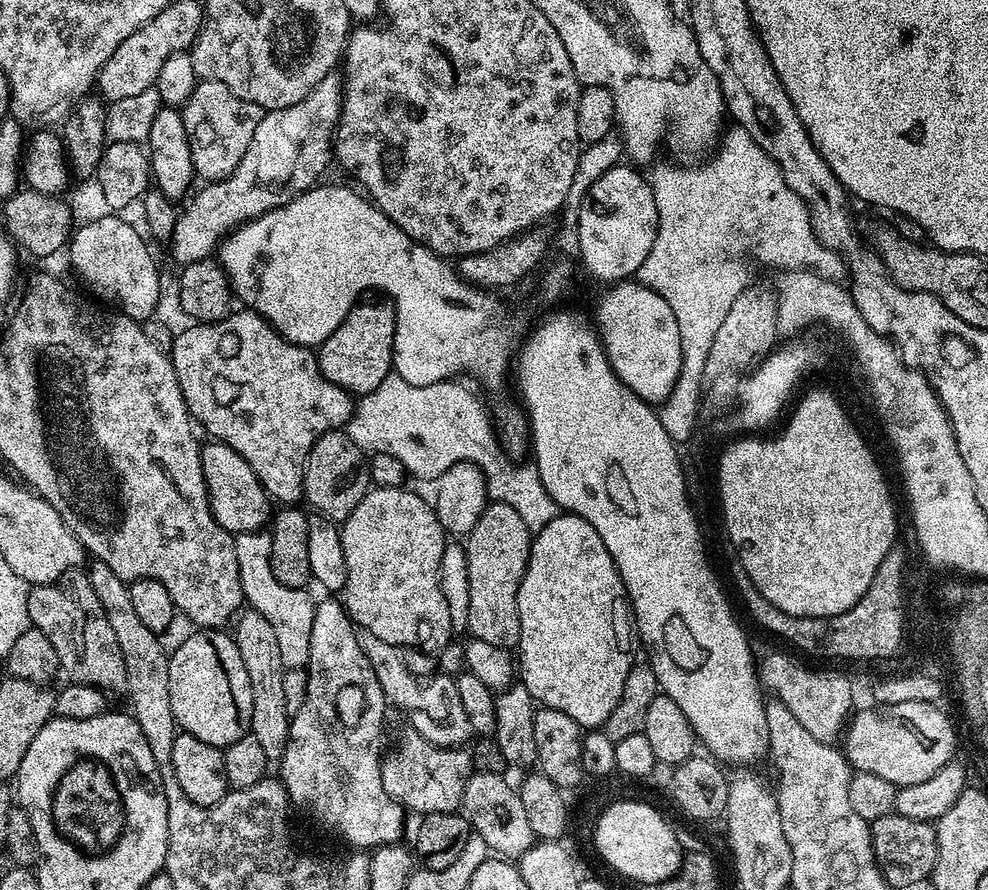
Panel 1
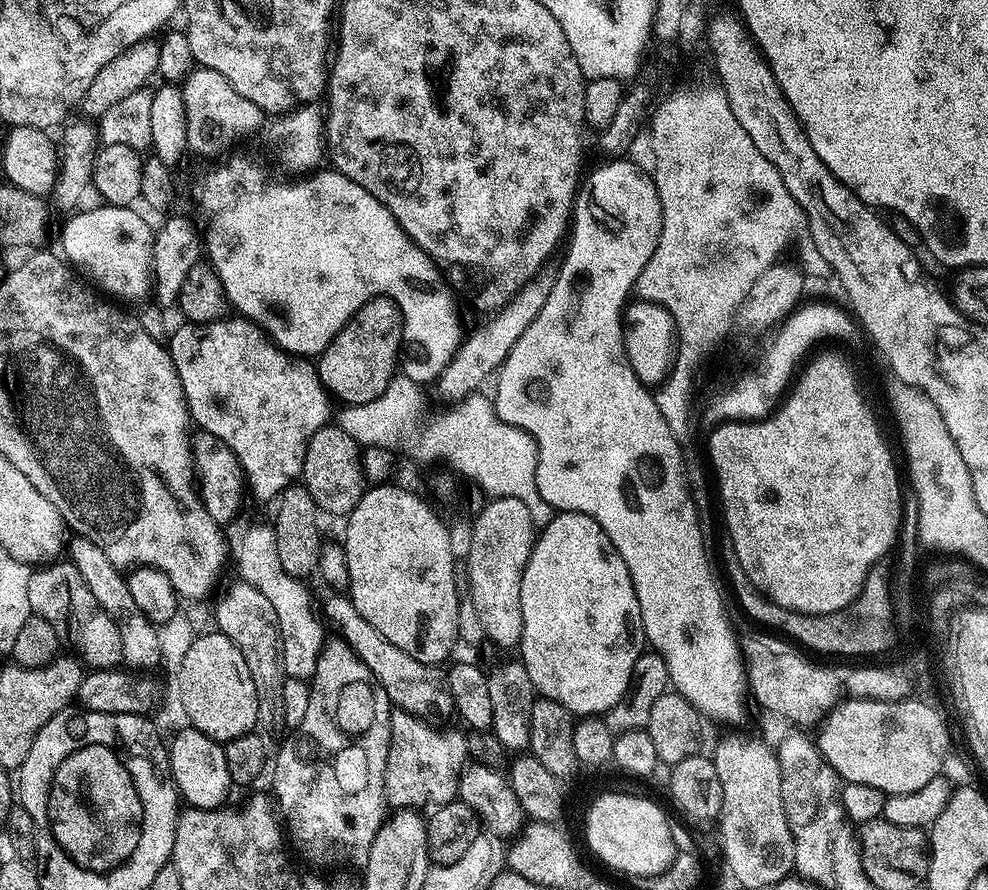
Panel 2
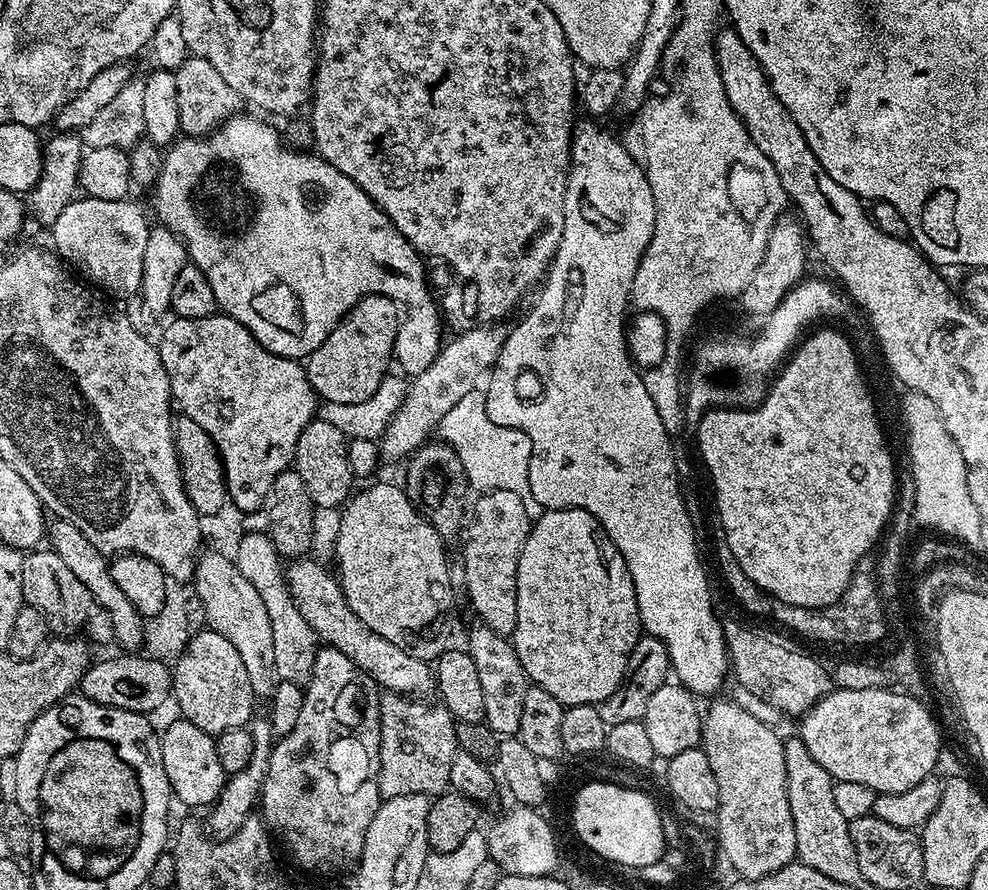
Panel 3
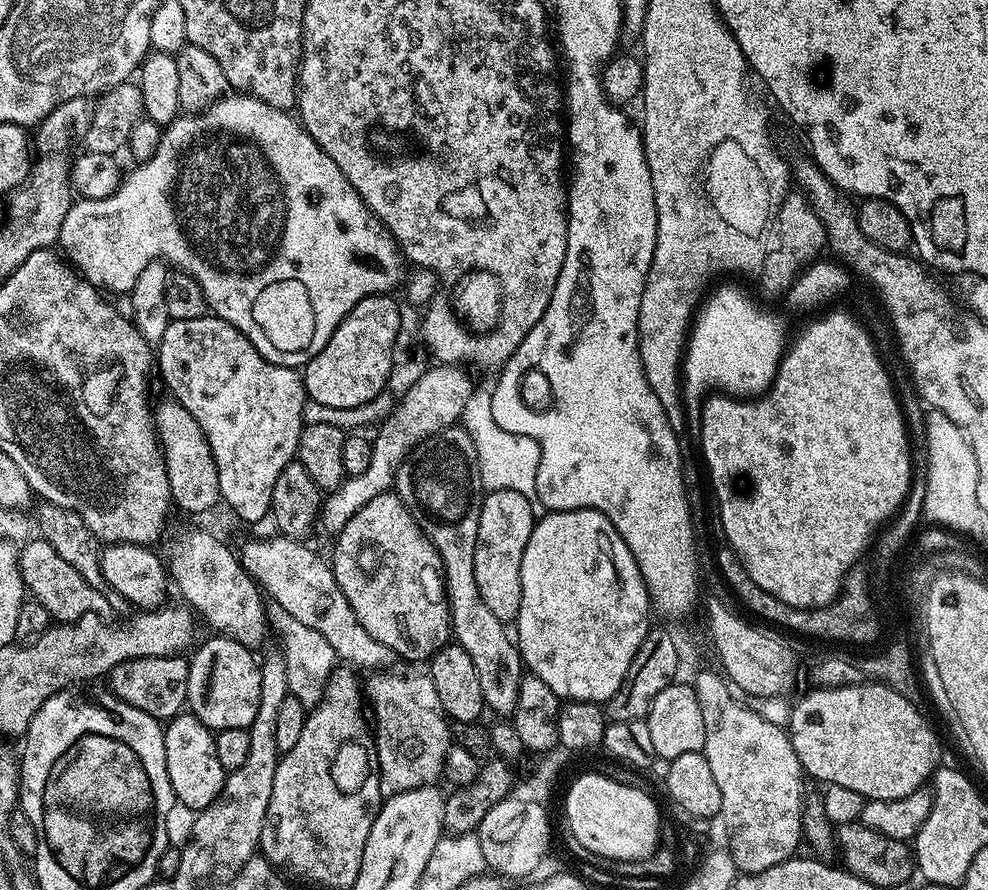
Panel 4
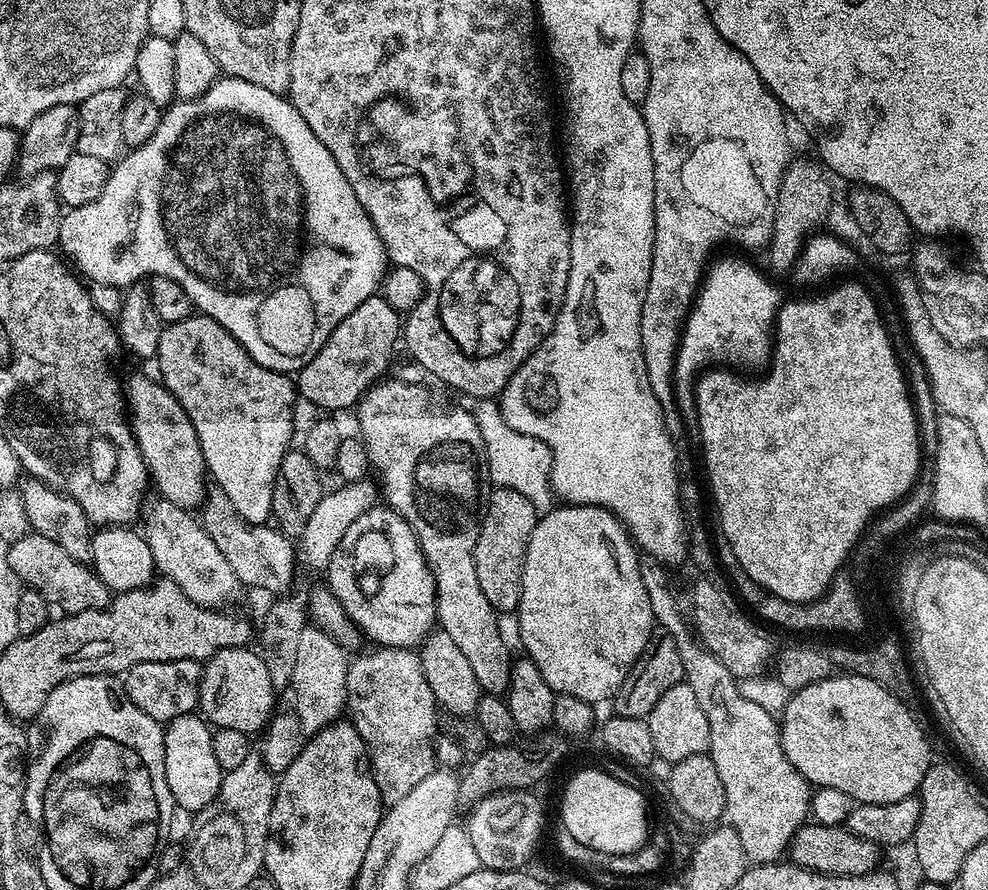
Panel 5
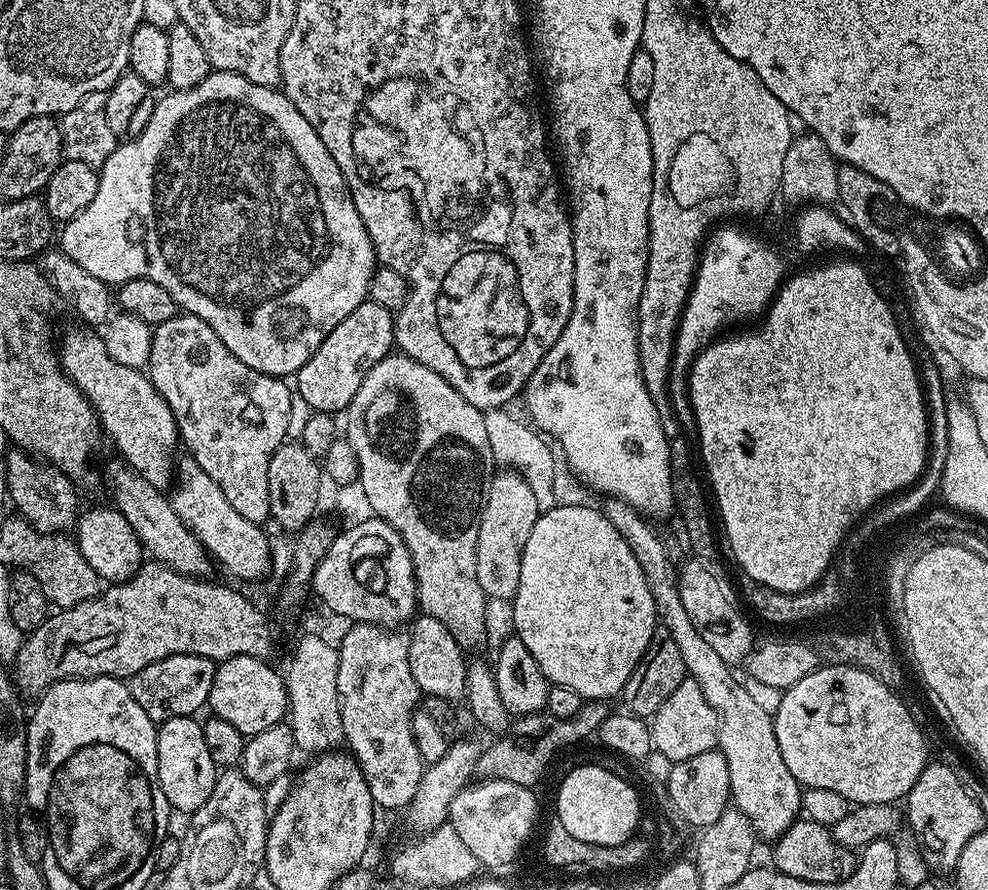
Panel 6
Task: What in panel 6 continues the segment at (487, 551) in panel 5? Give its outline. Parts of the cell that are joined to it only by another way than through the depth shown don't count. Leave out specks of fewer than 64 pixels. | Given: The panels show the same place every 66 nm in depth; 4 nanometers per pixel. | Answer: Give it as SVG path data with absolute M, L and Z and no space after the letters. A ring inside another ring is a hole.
M500 470L487 481L484 509L478 526L478 586L482 586L488 600L512 601L518 590L518 578L522 574L522 554L530 530L541 514L534 490L516 472ZM500 472L500 473L499 473Z

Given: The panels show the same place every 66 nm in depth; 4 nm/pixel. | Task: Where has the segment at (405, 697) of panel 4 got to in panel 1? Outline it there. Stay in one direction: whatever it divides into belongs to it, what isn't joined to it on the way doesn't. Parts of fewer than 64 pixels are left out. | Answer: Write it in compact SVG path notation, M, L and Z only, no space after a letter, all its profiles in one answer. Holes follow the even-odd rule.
M405 730L400 736L400 741L396 744L396 749L389 756L387 753L383 757L380 777L386 794L390 794L390 798L394 798L394 802L398 802L409 813L427 814L429 812L457 811L463 805L466 782L473 771L471 755L463 747L439 748L426 742L426 738L422 738L422 734Z

